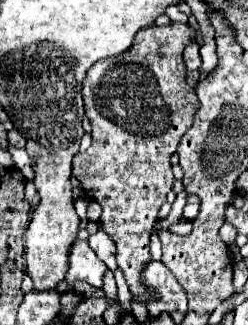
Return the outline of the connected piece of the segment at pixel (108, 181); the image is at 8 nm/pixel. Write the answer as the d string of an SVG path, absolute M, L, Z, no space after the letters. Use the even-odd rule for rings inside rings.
M177 22L163 28L143 28L143 32L135 36L135 44L127 52L111 56L107 60L99 60L99 64L95 64L87 72L81 88L85 114L93 126L93 144L87 148L87 152L79 152L73 158L73 176L81 182L85 194L101 204L101 224L117 246L117 266L127 280L133 300L145 304L151 300L151 294L141 280L141 272L151 262L149 238L157 220L157 212L167 200L167 194L171 192L175 182L171 172L171 156L177 152L181 136L191 128L193 116L199 110L199 98L195 94L195 88L191 88L185 80L187 68L183 62L183 50L193 42L195 36L197 34L189 24Z

